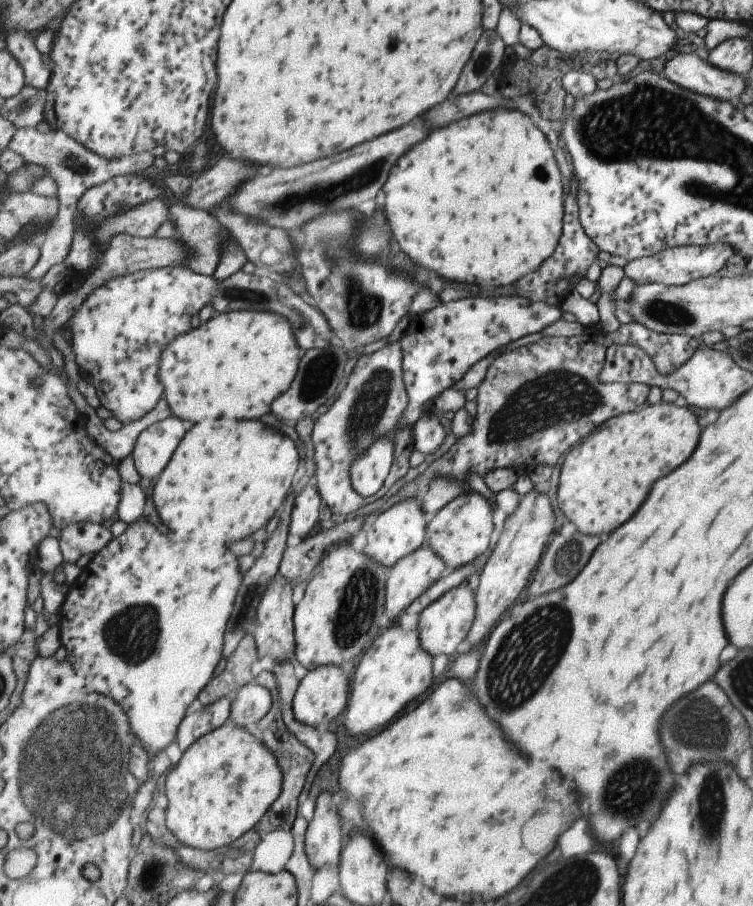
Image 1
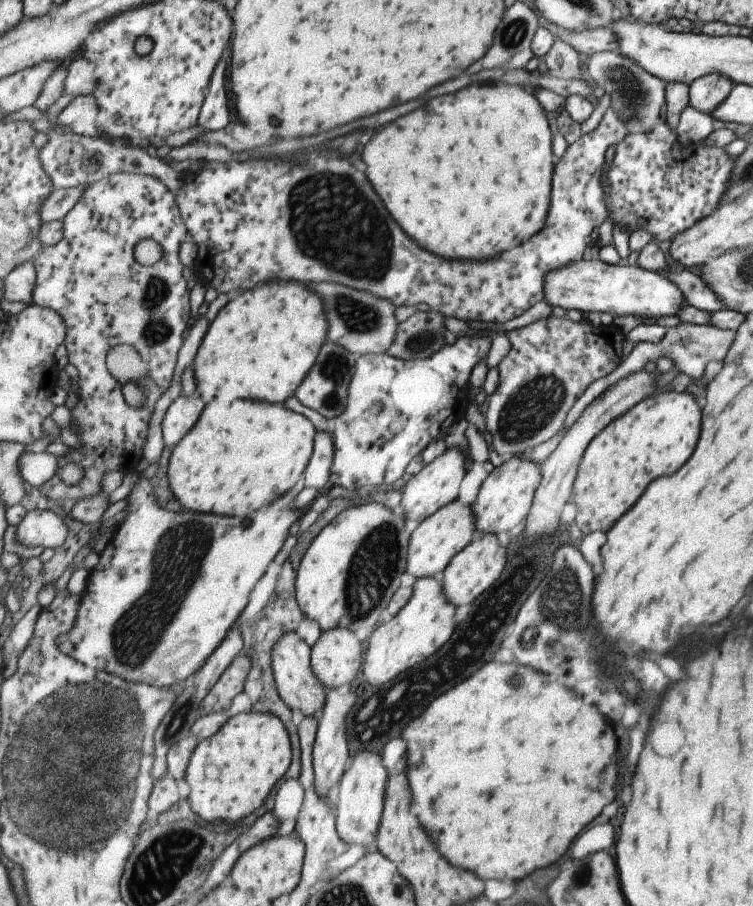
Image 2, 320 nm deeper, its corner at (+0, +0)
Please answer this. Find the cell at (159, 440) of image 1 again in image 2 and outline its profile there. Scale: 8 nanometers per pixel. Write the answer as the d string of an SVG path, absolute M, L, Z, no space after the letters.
M196 393L188 396L181 395L175 400L166 412L163 421L166 445L178 445L197 424L203 410L205 410L205 402Z

